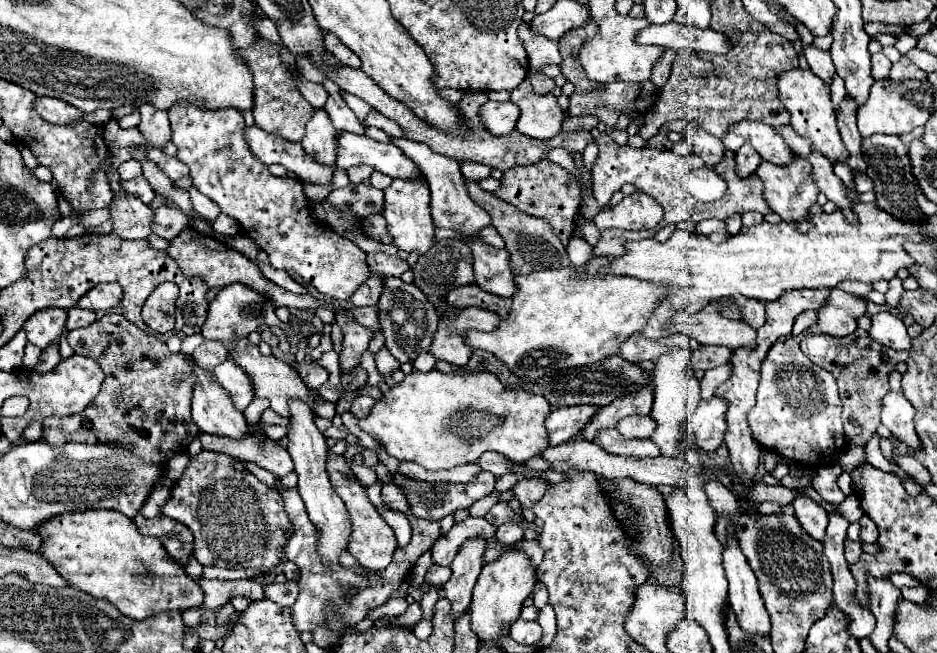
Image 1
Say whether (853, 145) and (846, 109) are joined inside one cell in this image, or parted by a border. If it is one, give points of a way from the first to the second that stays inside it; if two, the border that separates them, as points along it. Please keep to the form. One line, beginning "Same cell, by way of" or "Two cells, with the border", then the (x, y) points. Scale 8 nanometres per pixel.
Same cell, by way of (855, 141)

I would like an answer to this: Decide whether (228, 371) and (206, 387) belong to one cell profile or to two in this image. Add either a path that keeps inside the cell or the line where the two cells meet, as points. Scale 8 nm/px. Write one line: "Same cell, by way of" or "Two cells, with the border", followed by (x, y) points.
Two cells, with the border (212, 371), (215, 380), (225, 388), (231, 400), (233, 400), (235, 408), (243, 411)

